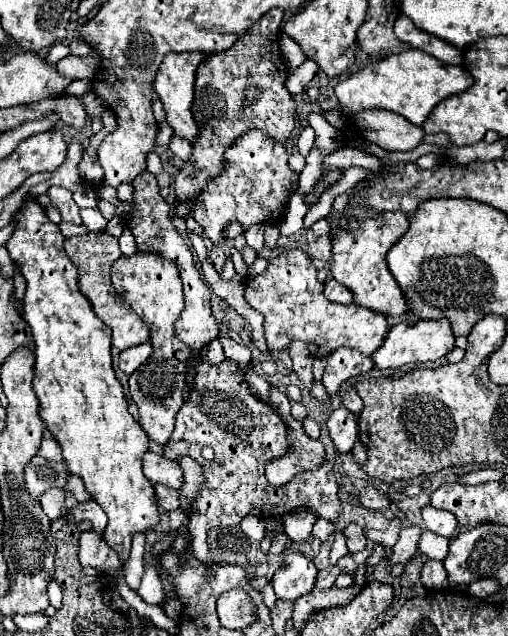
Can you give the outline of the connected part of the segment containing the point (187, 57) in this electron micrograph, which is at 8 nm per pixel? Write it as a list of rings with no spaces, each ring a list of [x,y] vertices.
[[[183,52],[183,54],[167,54],[159,72],[157,72],[157,78],[153,82],[153,88],[157,92],[157,96],[161,98],[163,102],[163,110],[167,114],[167,122],[169,126],[175,130],[177,136],[193,142],[193,138],[197,136],[199,128],[193,120],[193,114],[191,114],[191,102],[193,102],[193,82],[195,82],[195,70],[199,66],[199,62],[203,60],[205,56],[201,52]]]

